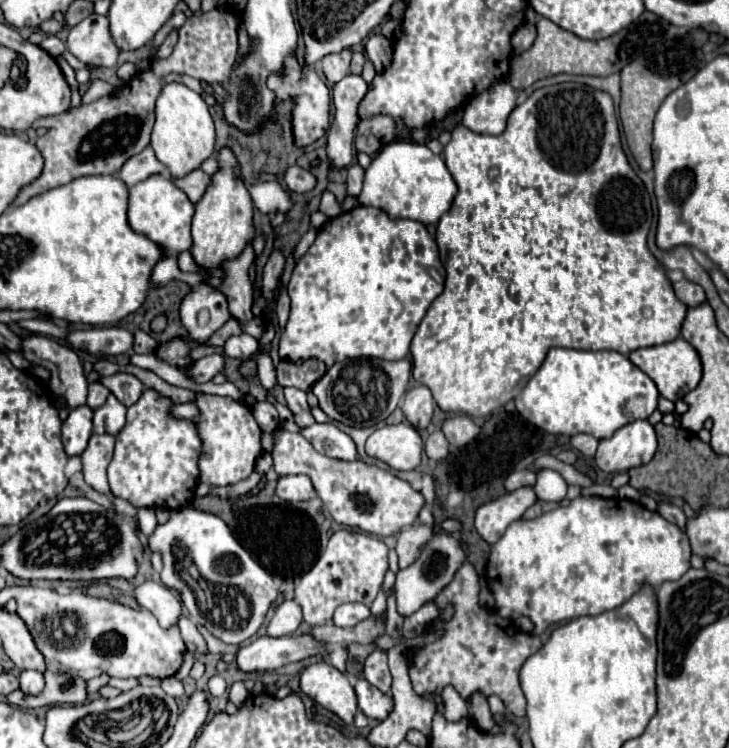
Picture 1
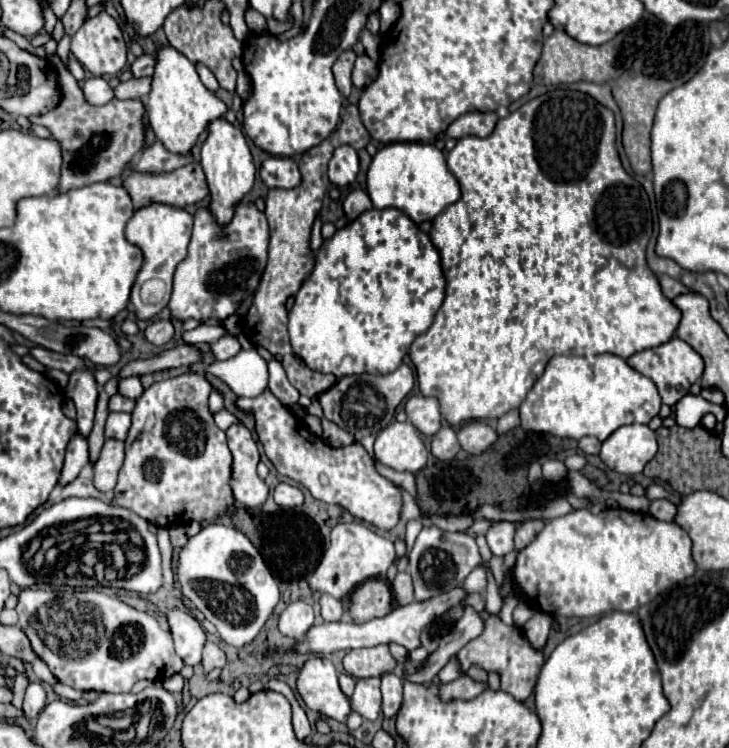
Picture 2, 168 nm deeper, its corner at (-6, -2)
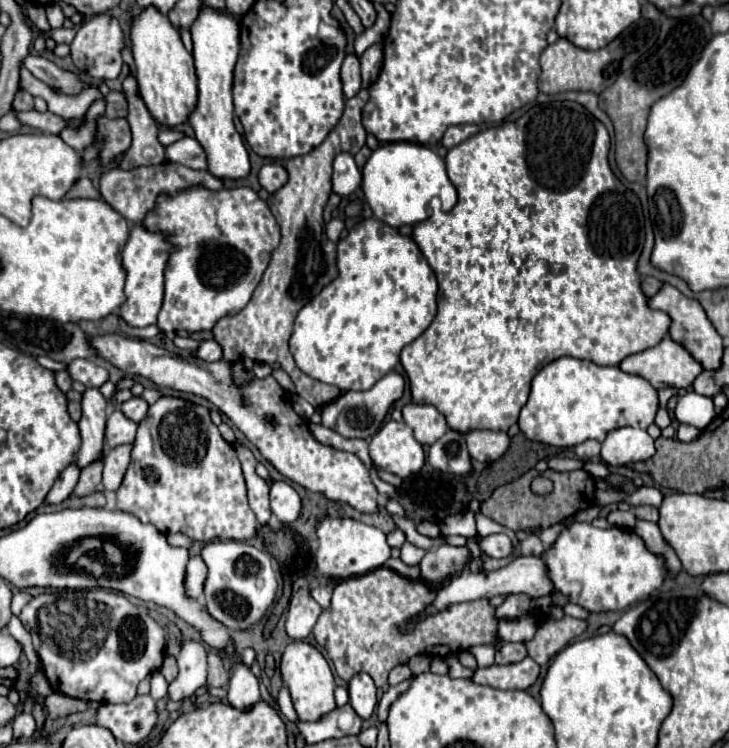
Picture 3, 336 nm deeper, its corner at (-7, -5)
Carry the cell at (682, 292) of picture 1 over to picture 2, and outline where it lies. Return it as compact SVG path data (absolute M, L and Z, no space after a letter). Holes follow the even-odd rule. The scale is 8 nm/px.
M658 276L658 282L660 282L660 288L662 288L662 294L664 294L668 300L676 298L676 296L682 294L682 292L688 292L678 280L674 280L674 278L670 278L670 276Z

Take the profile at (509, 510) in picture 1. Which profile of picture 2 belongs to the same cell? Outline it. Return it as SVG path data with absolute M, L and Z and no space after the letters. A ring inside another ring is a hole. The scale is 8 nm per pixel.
M506 520L494 524L486 532L486 542L488 542L488 546L490 546L490 550L492 550L494 556L504 556L504 554L508 554L508 552L514 550L514 542L512 542L514 532L516 532L514 524L506 522Z

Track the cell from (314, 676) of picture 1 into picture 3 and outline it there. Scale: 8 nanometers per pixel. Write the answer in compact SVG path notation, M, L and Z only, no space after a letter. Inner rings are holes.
M293 641L281 659L281 675L283 683L291 691L291 699L295 705L295 711L301 721L317 721L321 715L327 715L329 711L337 709L333 691L335 691L335 679L329 669L327 659L309 643L305 641Z

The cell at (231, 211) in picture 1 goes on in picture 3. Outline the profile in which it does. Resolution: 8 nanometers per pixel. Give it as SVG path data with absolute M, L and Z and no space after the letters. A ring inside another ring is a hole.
M203 7L197 21L191 27L193 37L193 57L199 83L197 109L189 117L189 125L195 131L195 139L201 143L207 155L207 169L219 179L245 179L251 173L249 151L243 137L233 125L233 67L239 55L239 23L233 17Z

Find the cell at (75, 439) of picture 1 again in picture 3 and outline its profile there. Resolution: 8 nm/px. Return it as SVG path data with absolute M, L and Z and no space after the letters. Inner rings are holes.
M75 461L69 463L69 467L65 467L65 471L59 475L59 479L55 481L53 489L49 491L47 503L61 503L63 499L67 499L73 493L77 481L79 481L79 473L81 473L79 465Z

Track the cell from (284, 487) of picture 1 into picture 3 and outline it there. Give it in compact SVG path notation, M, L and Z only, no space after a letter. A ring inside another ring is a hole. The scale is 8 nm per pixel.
M279 481L279 483L271 485L271 509L279 521L291 523L299 517L301 499L289 483Z

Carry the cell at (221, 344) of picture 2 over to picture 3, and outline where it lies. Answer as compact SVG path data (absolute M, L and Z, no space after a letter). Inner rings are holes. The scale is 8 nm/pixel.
M203 341L197 349L197 357L203 361L223 361L221 359L221 345L217 341Z

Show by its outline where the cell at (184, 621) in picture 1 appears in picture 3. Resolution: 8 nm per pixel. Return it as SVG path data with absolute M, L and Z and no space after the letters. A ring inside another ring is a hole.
M211 651L209 653L209 677L207 677L207 685L209 687L223 687L227 685L229 679L229 671L223 665L223 657L219 655L219 651Z

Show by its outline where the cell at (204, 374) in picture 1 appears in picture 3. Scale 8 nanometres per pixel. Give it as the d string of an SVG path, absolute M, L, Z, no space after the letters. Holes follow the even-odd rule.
M169 395L149 405L145 419L139 423L129 469L121 487L117 489L117 509L135 513L143 523L155 525L165 535L183 533L193 541L203 543L215 537L223 541L245 541L255 537L259 527L251 507L247 505L247 489L235 449L221 437L217 425L209 417L209 409Z

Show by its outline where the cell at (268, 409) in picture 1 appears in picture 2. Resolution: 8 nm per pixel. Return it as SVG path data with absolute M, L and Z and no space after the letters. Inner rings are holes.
M220 410L218 414L214 414L214 420L216 420L216 426L220 430L228 430L232 424L238 424L236 418L230 412L226 412L226 410Z

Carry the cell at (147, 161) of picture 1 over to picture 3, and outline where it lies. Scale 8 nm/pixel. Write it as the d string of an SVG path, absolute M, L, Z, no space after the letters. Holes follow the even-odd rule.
M183 137L181 141L167 145L165 159L173 161L173 163L181 163L181 165L191 167L191 169L205 169L207 167L205 151L199 145L199 141L193 137Z

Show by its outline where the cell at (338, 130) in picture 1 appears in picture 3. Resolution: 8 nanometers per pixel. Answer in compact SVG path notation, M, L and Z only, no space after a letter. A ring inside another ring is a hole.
M339 153L333 161L333 191L341 197L351 195L361 185L361 171L351 153Z

